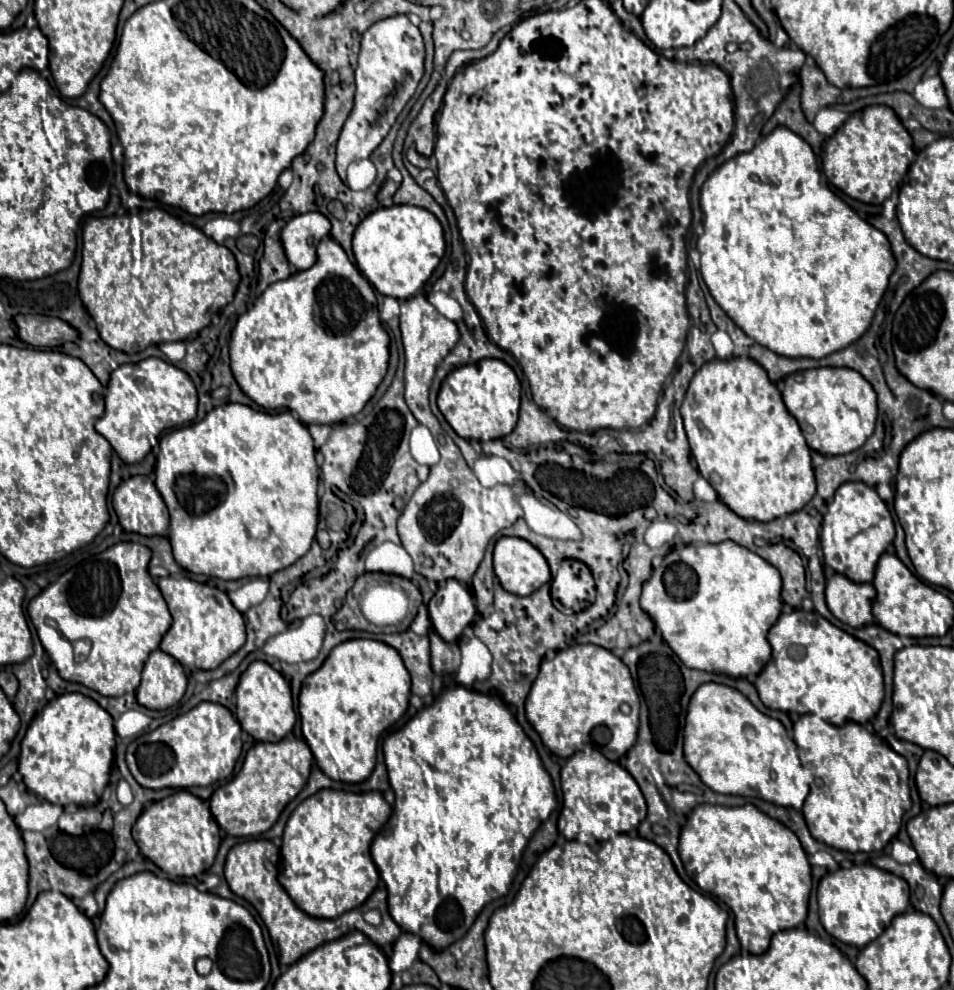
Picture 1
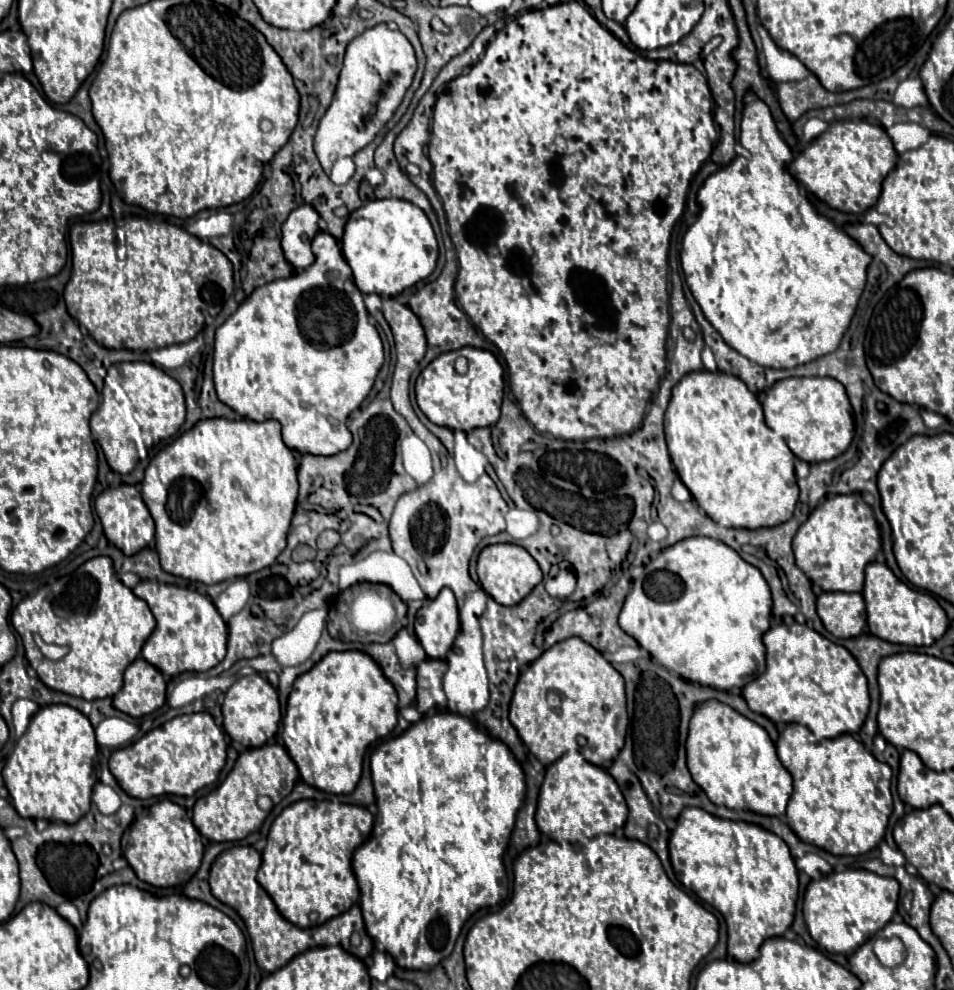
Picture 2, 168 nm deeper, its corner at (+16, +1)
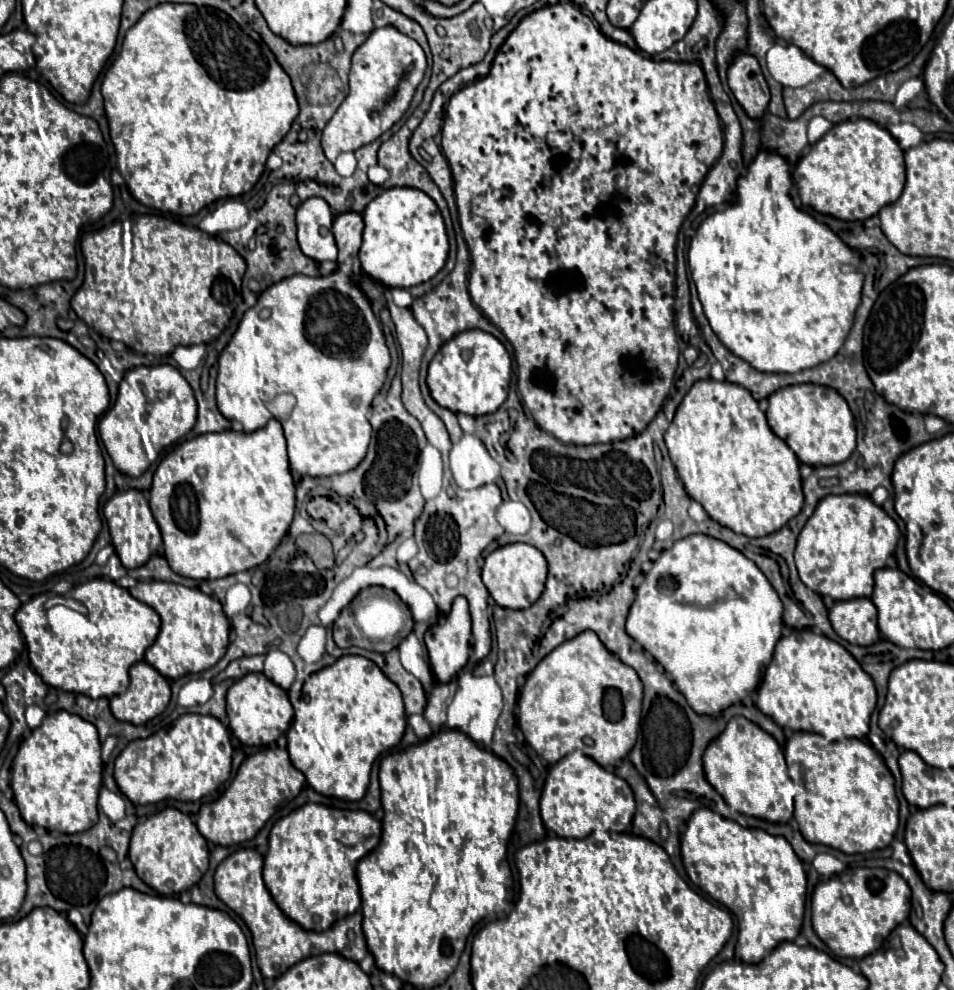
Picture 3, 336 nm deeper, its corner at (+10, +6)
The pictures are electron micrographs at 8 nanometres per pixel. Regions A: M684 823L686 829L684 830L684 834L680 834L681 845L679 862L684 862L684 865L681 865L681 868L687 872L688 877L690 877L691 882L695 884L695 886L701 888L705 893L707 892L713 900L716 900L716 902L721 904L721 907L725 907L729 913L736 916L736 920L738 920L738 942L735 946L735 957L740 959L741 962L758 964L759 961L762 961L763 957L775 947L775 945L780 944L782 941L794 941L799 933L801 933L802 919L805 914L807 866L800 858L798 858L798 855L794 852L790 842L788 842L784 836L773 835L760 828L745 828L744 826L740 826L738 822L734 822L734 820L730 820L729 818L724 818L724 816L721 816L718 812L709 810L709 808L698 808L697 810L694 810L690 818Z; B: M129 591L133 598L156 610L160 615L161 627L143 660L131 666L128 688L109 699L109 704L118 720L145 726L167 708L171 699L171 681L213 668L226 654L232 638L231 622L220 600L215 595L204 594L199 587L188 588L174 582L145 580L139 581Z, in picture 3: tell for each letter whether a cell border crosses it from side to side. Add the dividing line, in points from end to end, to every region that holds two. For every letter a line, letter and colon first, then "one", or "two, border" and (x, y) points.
A: one
B: two, border (143, 659), (153, 665), (170, 681)

